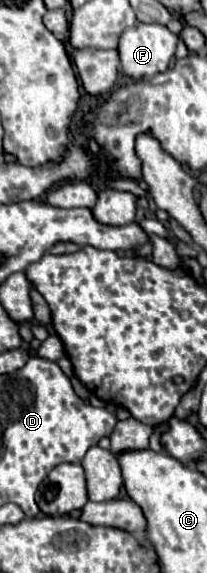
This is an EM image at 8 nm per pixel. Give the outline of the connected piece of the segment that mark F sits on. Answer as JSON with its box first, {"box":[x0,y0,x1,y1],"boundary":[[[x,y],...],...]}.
{"box":[118,24,178,78],"boundary":[[[134,24],[118,44],[124,74],[132,78],[148,78],[168,70],[174,58],[178,36],[162,24]]]}

